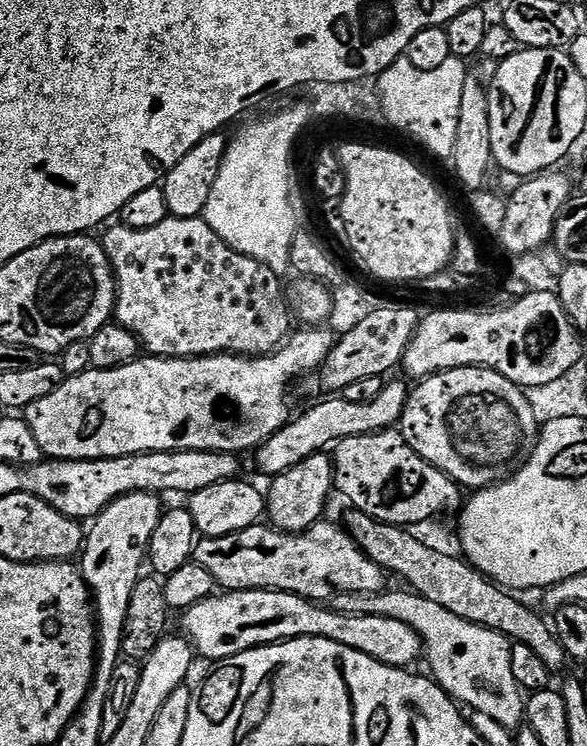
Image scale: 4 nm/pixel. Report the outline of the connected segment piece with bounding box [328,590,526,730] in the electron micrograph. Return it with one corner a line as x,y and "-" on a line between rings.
405,591
344,592
333,596
328,606
351,616
388,617
404,622
420,635
426,656
430,658
432,678
445,693
457,703
466,704
467,709
487,714
510,730
517,729
526,716
526,700
511,669
513,643
510,638
464,620
418,593

